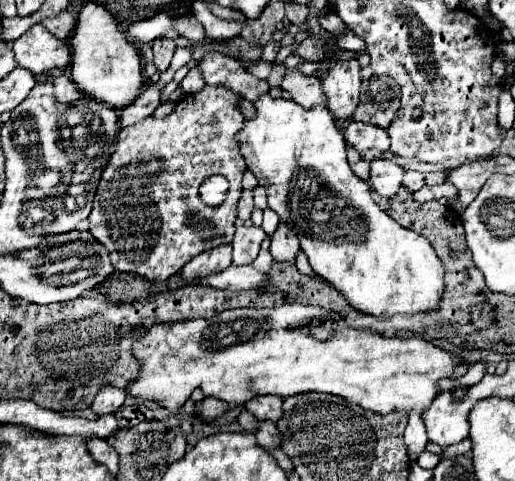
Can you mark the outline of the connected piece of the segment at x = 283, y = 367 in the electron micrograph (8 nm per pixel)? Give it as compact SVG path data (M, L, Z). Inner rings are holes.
M283 304L283 306L277 306L277 308L237 308L237 310L225 310L209 320L203 320L203 318L195 318L195 320L187 320L187 322L175 322L175 324L155 324L145 336L141 336L137 342L133 342L131 346L131 352L133 352L133 358L141 364L141 372L137 378L133 378L127 386L127 396L133 396L133 398L145 398L145 400L151 400L151 402L157 402L159 406L167 408L171 414L177 414L183 404L189 400L191 392L195 388L201 388L205 396L215 396L217 400L223 400L227 402L229 406L237 406L237 404L245 404L249 402L253 396L259 396L259 394L275 394L275 396L281 396L281 398L287 398L287 396L295 396L295 394L303 394L303 392L323 392L323 394L335 394L335 396L341 396L345 398L347 402L353 402L353 404L359 404L367 410L373 410L377 414L389 414L389 412L395 412L395 410L401 410L401 412L419 412L423 414L423 410L429 408L431 400L437 396L437 388L435 384L441 380L441 378L449 378L449 374L455 372L457 366L461 366L459 358L455 358L453 354L433 346L431 342L425 342L423 338L383 338L379 336L377 332L369 332L369 330L355 330L351 328L339 314L335 312L329 312L329 310L323 310L323 308L315 308L315 306L305 306L305 304ZM311 318L319 318L321 324L319 326L311 326L309 320Z

